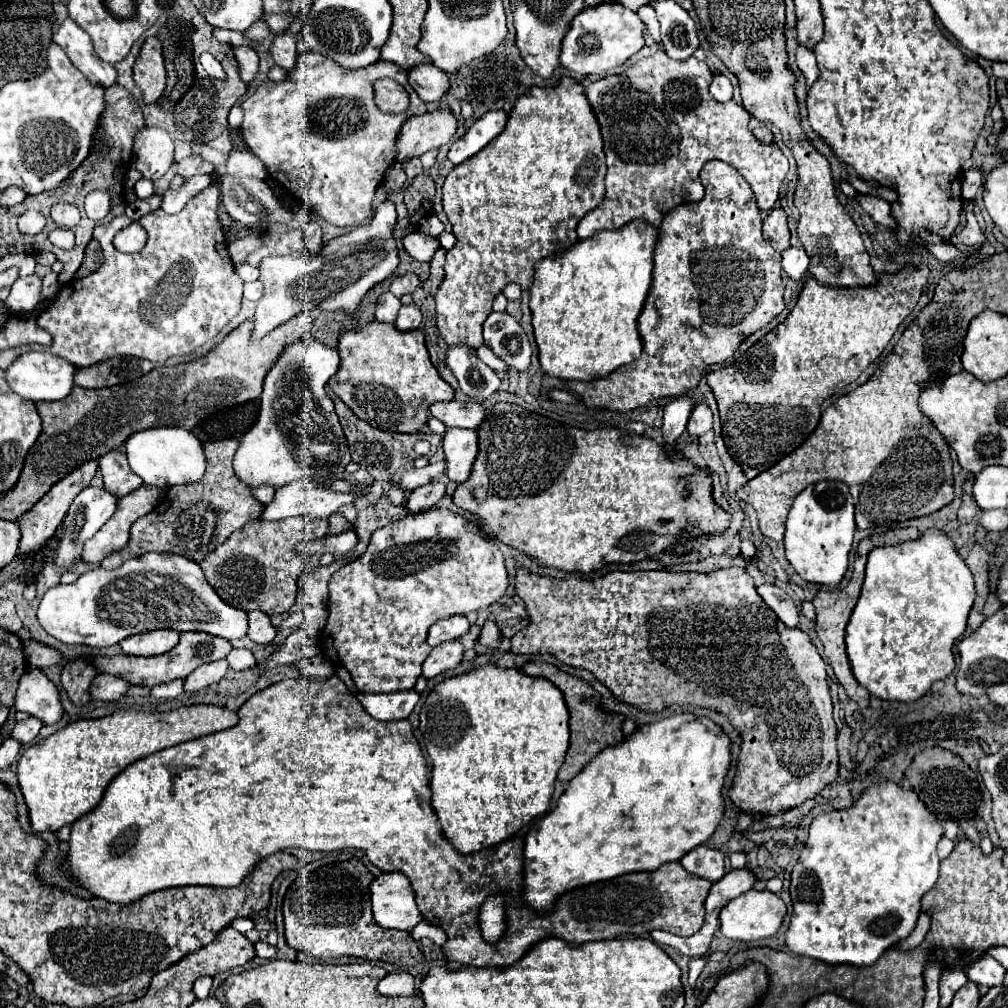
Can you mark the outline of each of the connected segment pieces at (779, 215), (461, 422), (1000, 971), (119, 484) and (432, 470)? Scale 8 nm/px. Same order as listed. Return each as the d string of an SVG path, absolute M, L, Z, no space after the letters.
M772 209L764 219L764 239L776 251L786 251L790 247L790 231L784 209Z
M450 401L450 403L434 403L430 407L430 415L440 419L446 427L466 427L478 429L480 421L486 417L486 409L476 401Z
M984 955L980 961L976 961L974 965L970 965L966 969L968 981L984 985L984 987L1000 985L1004 981L1004 975L1006 975L1006 969L996 959L992 959L990 955Z
M110 451L102 455L98 465L104 475L104 487L108 487L108 491L118 497L128 495L142 485L142 479L130 469L124 451Z
M436 461L436 463L430 463L422 469L410 469L410 471L404 471L402 473L402 479L400 479L400 485L406 489L406 491L412 491L416 489L416 485L424 485L424 483L430 483L432 479L436 479L438 475L442 475L446 471L446 461Z

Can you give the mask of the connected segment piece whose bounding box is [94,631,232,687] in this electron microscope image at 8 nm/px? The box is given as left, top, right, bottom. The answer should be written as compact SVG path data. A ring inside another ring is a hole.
M186 631L180 635L178 645L168 651L166 655L152 655L152 657L132 657L132 655L120 655L120 657L96 657L94 665L100 669L100 673L110 673L126 679L132 685L146 685L146 687L156 687L162 683L170 683L174 679L184 679L200 665L212 663L218 659L226 659L226 655L232 651L230 641L208 635L208 633L196 633L196 631Z

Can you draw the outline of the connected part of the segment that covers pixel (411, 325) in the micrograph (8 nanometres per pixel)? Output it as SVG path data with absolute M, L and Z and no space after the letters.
M412 303L412 305L402 307L402 309L398 311L398 319L396 319L394 325L398 327L398 331L412 331L412 329L418 329L420 321L422 321L422 313L420 313L420 309Z

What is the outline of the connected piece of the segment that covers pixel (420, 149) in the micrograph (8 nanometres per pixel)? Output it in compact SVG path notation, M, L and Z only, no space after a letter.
M448 109L408 117L396 139L396 161L408 161L430 149L440 149L452 139L456 127L458 121Z

